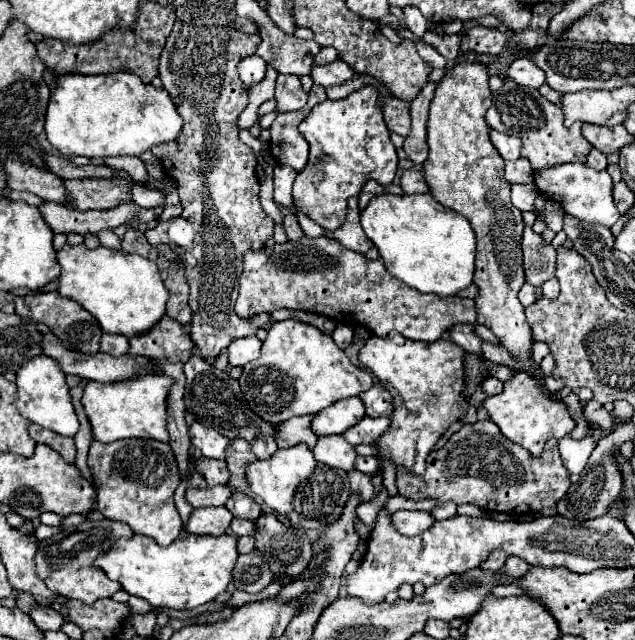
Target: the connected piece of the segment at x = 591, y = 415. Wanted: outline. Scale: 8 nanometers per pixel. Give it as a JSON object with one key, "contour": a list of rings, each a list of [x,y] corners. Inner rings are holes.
{"contour":[[[588,400],[588,402],[584,404],[584,418],[586,418],[592,426],[598,426],[598,428],[602,428],[602,430],[608,430],[608,428],[614,424],[612,414],[608,414],[608,412],[604,410],[604,406],[602,406],[602,404],[596,404],[594,400]]]}

